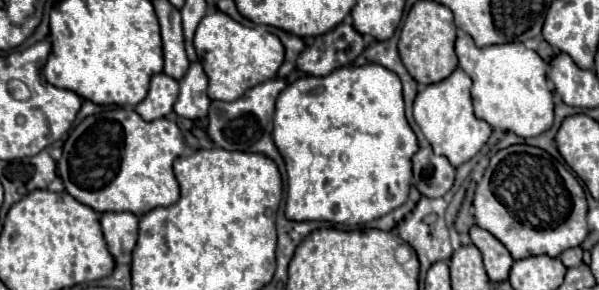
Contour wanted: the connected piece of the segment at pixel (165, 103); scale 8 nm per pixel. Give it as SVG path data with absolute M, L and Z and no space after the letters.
M156 73L150 79L150 91L146 99L136 105L136 111L144 121L166 117L172 111L176 97L178 97L178 81L168 77L166 73Z

